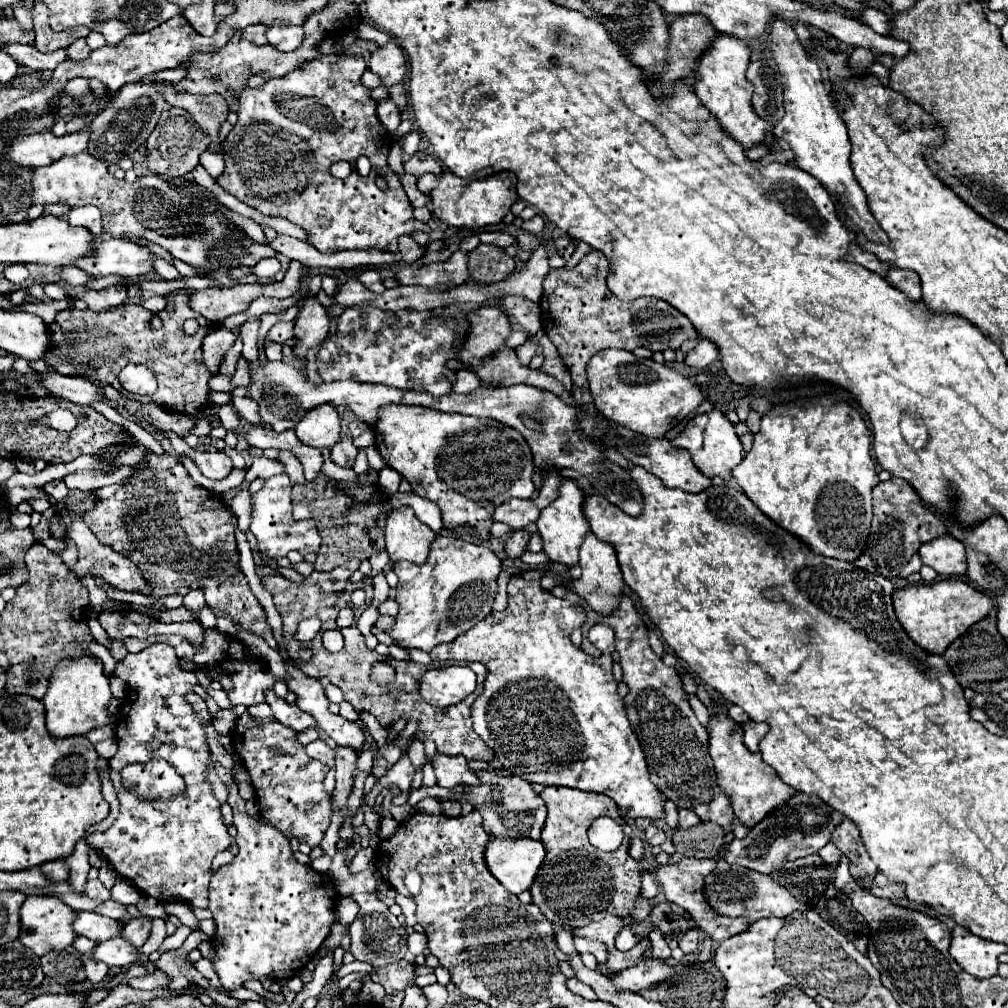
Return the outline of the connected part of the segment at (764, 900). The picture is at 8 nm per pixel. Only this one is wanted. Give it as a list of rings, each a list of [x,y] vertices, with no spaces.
[[[720,860],[718,866],[720,866],[718,870],[714,870],[704,878],[704,898],[716,914],[742,916],[742,918],[748,918],[750,922],[756,922],[766,916],[784,918],[794,910],[806,910],[804,904],[800,904],[784,886],[772,882],[772,878],[766,874],[752,872],[742,866],[732,866],[732,864],[726,864],[724,860]]]

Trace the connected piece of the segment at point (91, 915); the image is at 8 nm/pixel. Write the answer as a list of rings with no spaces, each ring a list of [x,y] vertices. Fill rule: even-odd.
[[[84,910],[76,912],[76,920],[74,920],[72,928],[76,934],[82,934],[94,942],[108,940],[108,938],[120,934],[120,922],[106,918],[98,912],[84,912]]]

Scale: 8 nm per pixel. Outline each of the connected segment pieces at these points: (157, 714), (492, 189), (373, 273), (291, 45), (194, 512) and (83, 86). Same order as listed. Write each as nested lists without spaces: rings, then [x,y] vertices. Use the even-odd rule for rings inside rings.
[[[152,644],[138,654],[128,654],[118,662],[114,676],[128,684],[128,694],[114,718],[118,752],[110,758],[120,814],[106,832],[88,834],[86,842],[100,850],[114,870],[134,882],[144,896],[164,902],[178,898],[190,906],[208,908],[212,860],[232,844],[232,838],[226,830],[220,802],[206,780],[210,750],[202,722],[198,722],[194,708],[186,700],[186,694],[198,686],[198,678],[180,666],[170,644]],[[152,758],[166,760],[186,780],[186,788],[170,800],[142,800],[120,782],[124,766],[146,764]]]
[[[444,170],[442,174],[420,176],[418,188],[420,192],[432,198],[432,212],[440,220],[444,220],[448,226],[468,228],[468,230],[478,230],[502,222],[502,218],[510,212],[510,206],[518,200],[514,184],[508,178],[502,178],[500,174],[484,176],[476,180],[464,180],[450,170]]]
[[[368,268],[364,270],[362,274],[358,274],[358,280],[370,288],[372,292],[384,292],[384,284],[382,284],[382,278],[380,278],[380,268]]]
[[[274,26],[274,28],[268,28],[266,38],[278,50],[288,52],[288,50],[296,50],[302,44],[304,30],[302,26]]]
[[[168,454],[164,456],[154,456],[154,458],[144,458],[150,462],[150,468],[144,474],[136,474],[130,478],[130,484],[120,490],[116,496],[100,502],[96,510],[86,512],[86,524],[94,532],[102,544],[112,546],[116,552],[124,554],[136,566],[142,570],[144,578],[152,582],[152,596],[162,598],[168,594],[188,594],[194,588],[202,588],[206,602],[210,608],[220,610],[228,614],[236,624],[240,624],[244,630],[254,632],[258,636],[264,636],[270,648],[276,648],[278,640],[272,634],[270,624],[266,622],[266,612],[260,606],[258,598],[252,594],[246,576],[242,574],[238,566],[238,550],[236,550],[236,540],[234,540],[234,526],[232,526],[232,516],[234,512],[226,508],[226,504],[214,500],[214,496],[198,486],[186,468],[180,464],[178,458],[172,458]]]
[[[74,78],[72,82],[68,82],[68,86],[64,88],[64,92],[68,92],[74,100],[82,100],[82,98],[88,96],[88,92],[90,92],[88,80],[84,80],[84,78]]]

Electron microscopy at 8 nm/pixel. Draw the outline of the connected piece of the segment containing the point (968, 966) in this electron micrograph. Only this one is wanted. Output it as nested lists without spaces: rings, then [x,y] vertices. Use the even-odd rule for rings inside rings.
[[[956,926],[952,930],[950,956],[972,976],[992,978],[998,970],[998,956],[1006,952],[1004,944],[978,938],[968,928]]]

